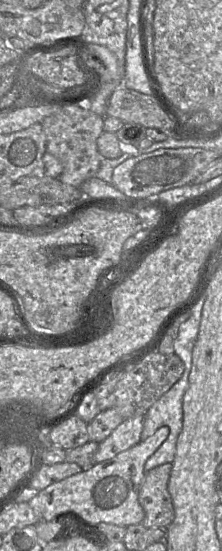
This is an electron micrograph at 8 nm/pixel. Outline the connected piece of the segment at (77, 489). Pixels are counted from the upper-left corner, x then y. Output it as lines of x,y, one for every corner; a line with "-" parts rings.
167,426
160,427
146,440
117,454
114,458
93,465
89,470
82,471
61,481
52,483
38,492
28,503
38,517
39,521
51,521
62,515
77,517
84,526
96,526
99,523
110,523
128,527
142,523
145,512
138,500
138,492
145,477
144,465
147,459
153,455
169,436

